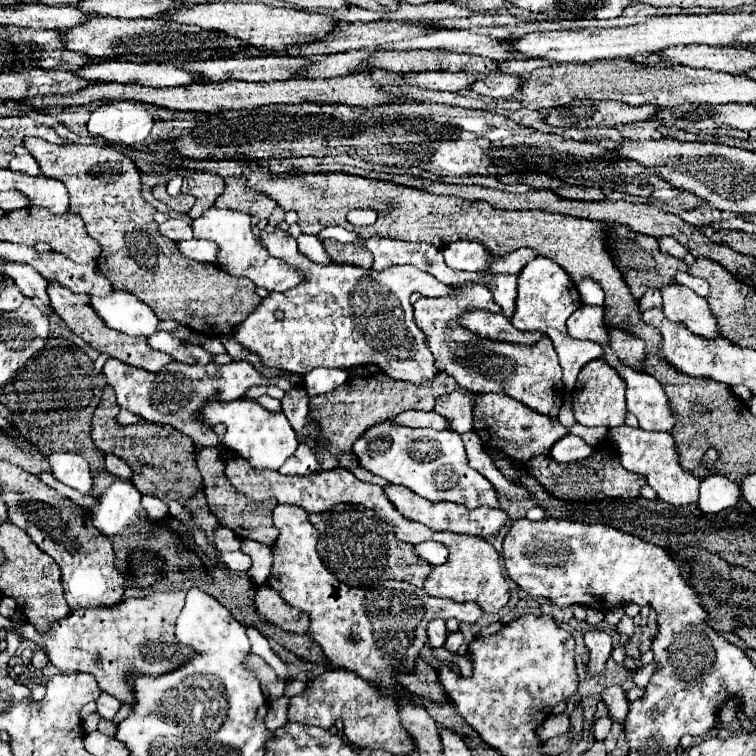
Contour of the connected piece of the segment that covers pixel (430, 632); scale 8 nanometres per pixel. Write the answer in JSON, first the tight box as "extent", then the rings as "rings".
{"extent":[427,619,447,647],"rings":[[[435,619],[427,625],[427,645],[429,647],[443,647],[447,637],[447,629],[445,629],[445,621],[443,619]]]}

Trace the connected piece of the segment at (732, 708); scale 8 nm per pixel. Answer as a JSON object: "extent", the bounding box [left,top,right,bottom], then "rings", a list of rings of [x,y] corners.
{"extent":[719,697,739,725],"rings":[[[739,697],[729,699],[729,701],[727,701],[727,705],[721,708],[719,716],[723,725],[729,724],[733,721],[733,715],[735,715],[735,711],[737,711],[737,705],[739,705]]]}

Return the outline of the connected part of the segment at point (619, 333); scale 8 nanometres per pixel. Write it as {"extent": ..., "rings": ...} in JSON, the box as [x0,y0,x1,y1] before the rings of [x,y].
{"extent":[609,329,645,371],"rings":[[[611,329],[609,341],[611,341],[611,349],[619,355],[621,363],[625,363],[627,367],[631,365],[635,371],[641,371],[643,355],[645,355],[643,339],[639,341],[637,337],[633,337],[631,333],[627,333],[623,329]]]}

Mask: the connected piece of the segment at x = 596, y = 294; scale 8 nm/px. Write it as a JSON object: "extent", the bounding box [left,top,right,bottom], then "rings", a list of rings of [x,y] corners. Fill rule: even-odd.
{"extent":[579,279,603,305],"rings":[[[583,279],[579,285],[579,295],[581,295],[581,301],[585,305],[603,305],[603,289],[591,281],[591,279]]]}

